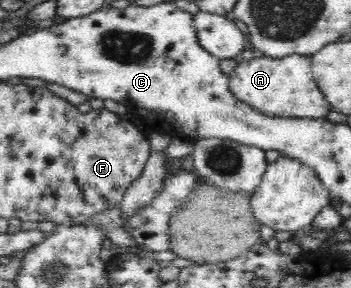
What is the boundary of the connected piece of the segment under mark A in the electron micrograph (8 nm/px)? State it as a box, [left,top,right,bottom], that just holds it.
[228,55,332,119]

